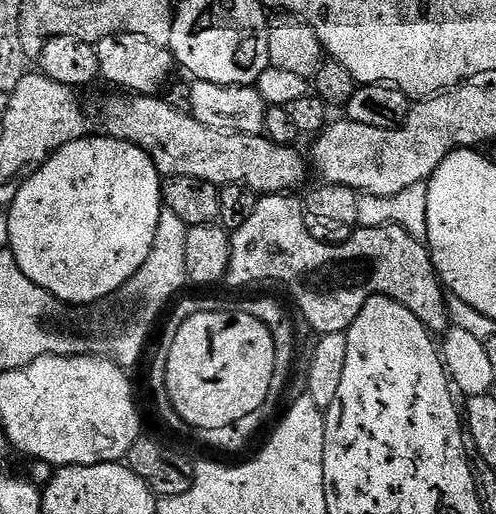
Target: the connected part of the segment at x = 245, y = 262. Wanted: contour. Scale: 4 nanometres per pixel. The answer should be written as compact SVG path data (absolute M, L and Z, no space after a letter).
M291 193L264 194L256 202L253 217L249 217L249 221L241 225L241 229L233 232L226 286L247 287L250 283L261 282L262 279L288 283L300 313L307 318L307 323L315 330L316 336L344 334L357 313L361 313L365 301L369 301L374 295L388 295L393 301L405 305L405 309L409 309L409 313L420 319L432 333L448 330L448 296L443 284L439 282L438 273L435 272L431 252L422 242L414 239L405 229L396 226L359 227L342 241L314 239L305 225L302 202L293 196L295 195Z

